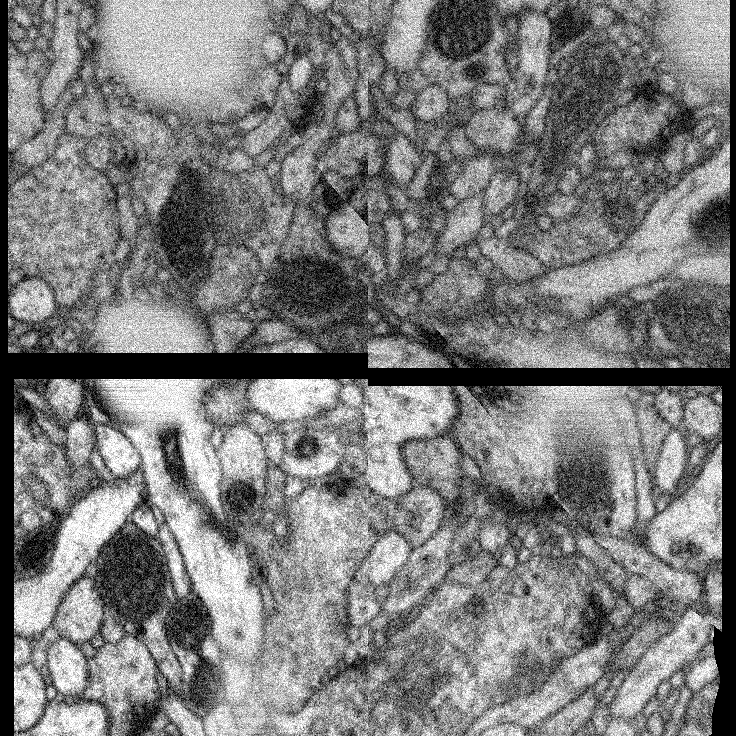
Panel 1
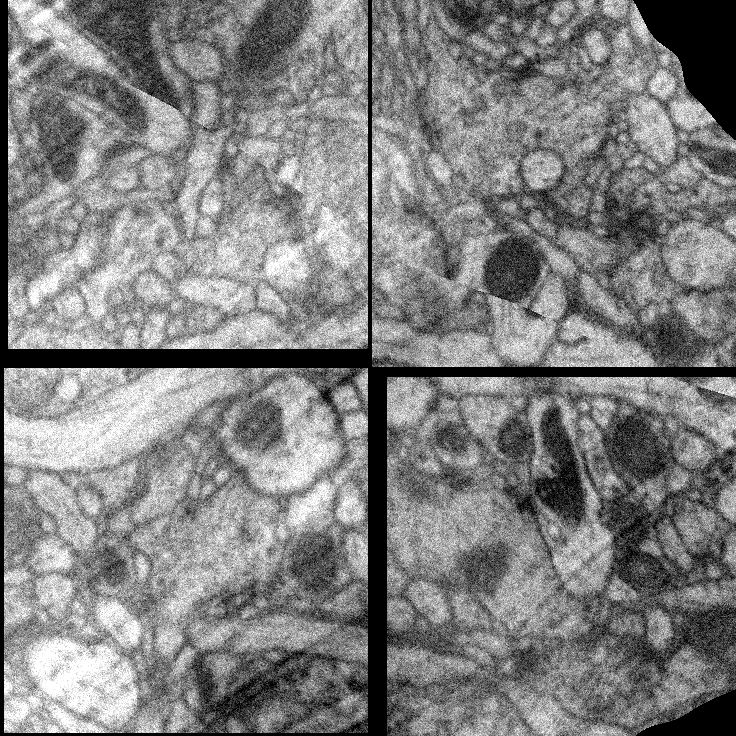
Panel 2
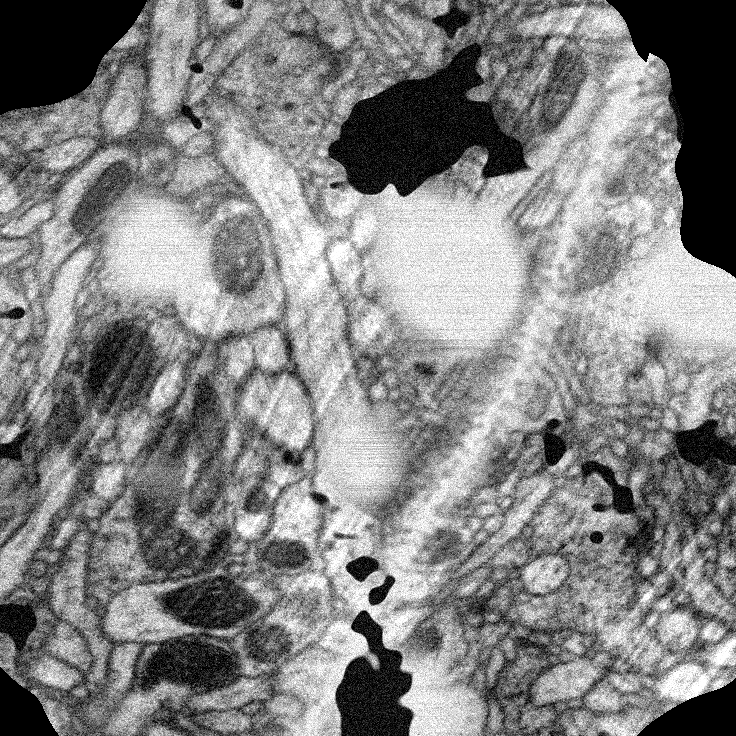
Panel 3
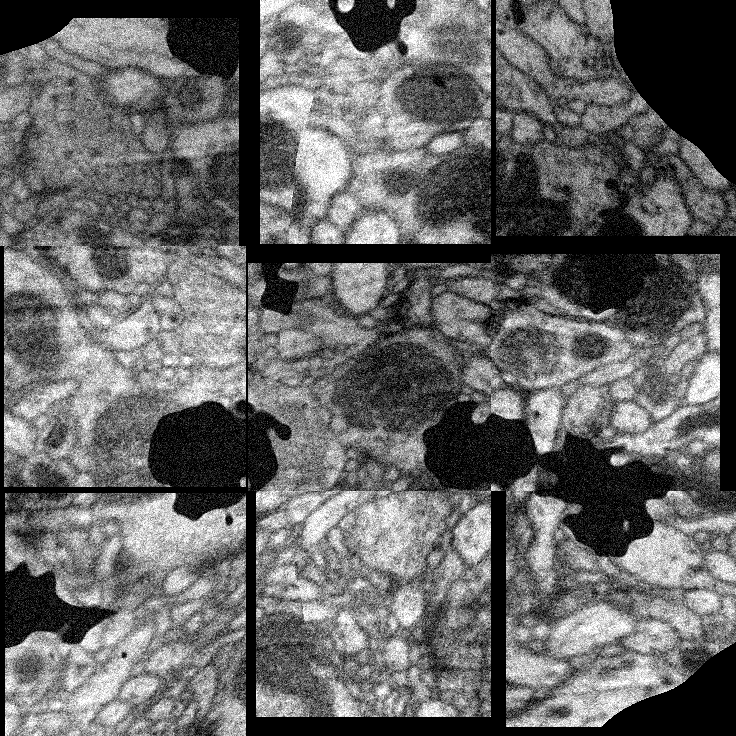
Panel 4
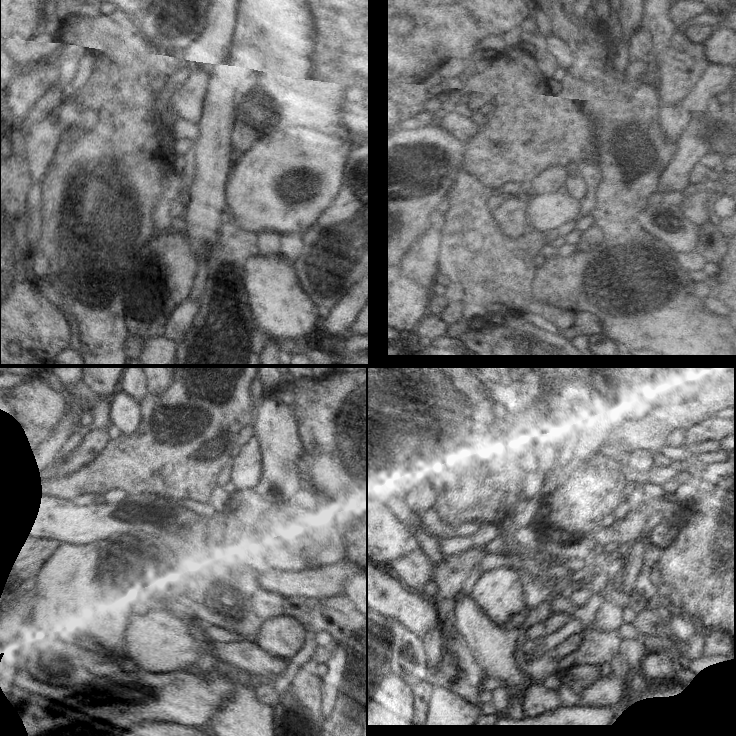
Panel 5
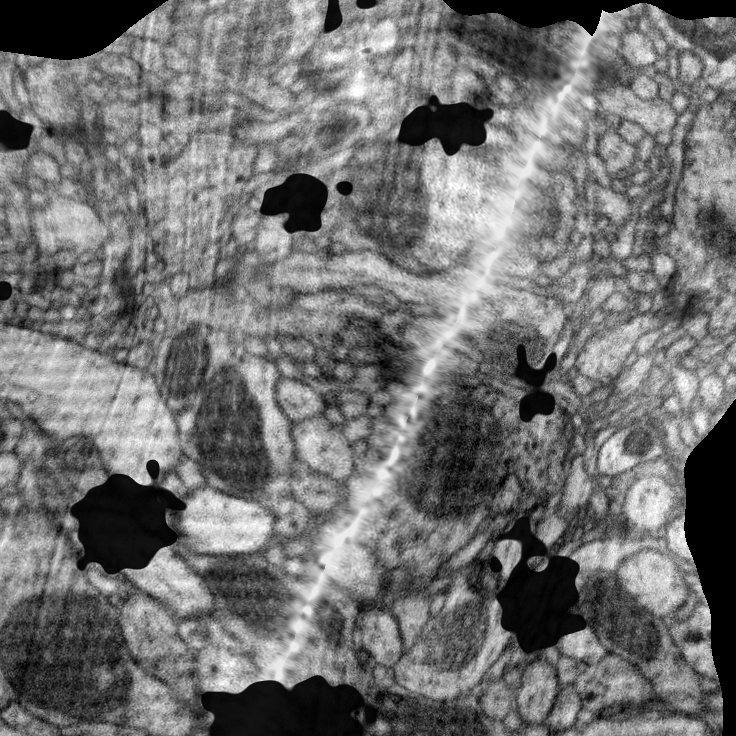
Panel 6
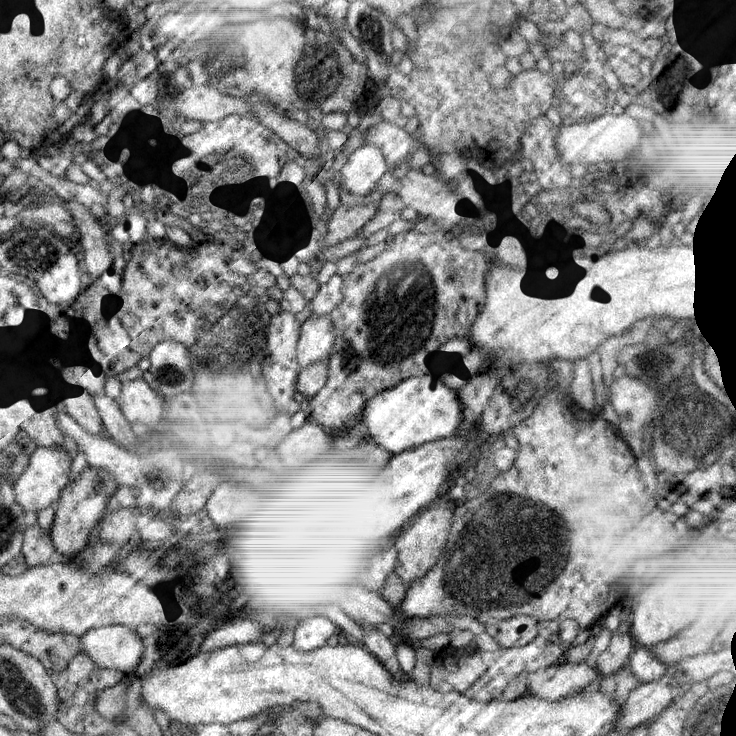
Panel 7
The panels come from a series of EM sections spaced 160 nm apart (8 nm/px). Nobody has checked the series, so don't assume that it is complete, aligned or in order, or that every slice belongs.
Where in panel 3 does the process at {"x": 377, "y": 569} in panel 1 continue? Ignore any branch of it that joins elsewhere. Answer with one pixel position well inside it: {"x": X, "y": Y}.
{"x": 107, "y": 482}

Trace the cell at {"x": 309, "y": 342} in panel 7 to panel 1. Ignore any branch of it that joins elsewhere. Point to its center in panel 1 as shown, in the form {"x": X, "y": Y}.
{"x": 349, "y": 229}

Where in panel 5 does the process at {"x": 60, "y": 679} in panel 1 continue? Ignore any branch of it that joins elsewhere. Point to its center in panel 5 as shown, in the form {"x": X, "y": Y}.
{"x": 161, "y": 647}

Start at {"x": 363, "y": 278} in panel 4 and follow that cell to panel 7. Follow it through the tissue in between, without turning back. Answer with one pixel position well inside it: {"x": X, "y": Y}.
{"x": 420, "y": 410}

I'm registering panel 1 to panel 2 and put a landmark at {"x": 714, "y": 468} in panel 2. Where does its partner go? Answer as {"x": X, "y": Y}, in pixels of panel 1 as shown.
{"x": 81, "y": 633}

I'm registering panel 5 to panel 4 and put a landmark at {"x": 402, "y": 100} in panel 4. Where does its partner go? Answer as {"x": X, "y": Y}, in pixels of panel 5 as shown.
{"x": 173, "y": 251}

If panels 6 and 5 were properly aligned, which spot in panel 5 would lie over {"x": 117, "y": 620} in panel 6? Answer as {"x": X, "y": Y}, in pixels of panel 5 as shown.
{"x": 146, "y": 251}

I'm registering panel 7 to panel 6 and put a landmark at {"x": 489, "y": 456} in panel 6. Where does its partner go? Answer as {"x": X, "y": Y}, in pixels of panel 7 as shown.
{"x": 186, "y": 338}

